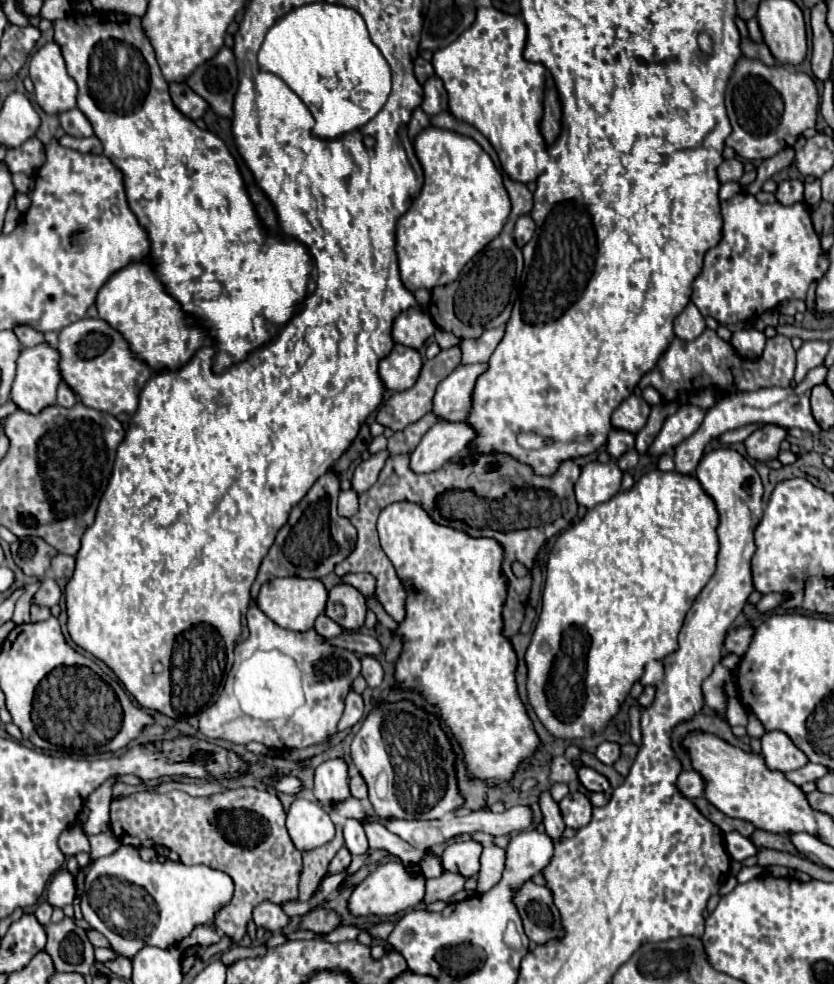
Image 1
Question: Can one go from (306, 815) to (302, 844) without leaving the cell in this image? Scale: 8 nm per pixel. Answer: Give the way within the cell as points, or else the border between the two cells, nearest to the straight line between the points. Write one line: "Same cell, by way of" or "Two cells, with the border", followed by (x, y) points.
Same cell, by way of (309, 829)

